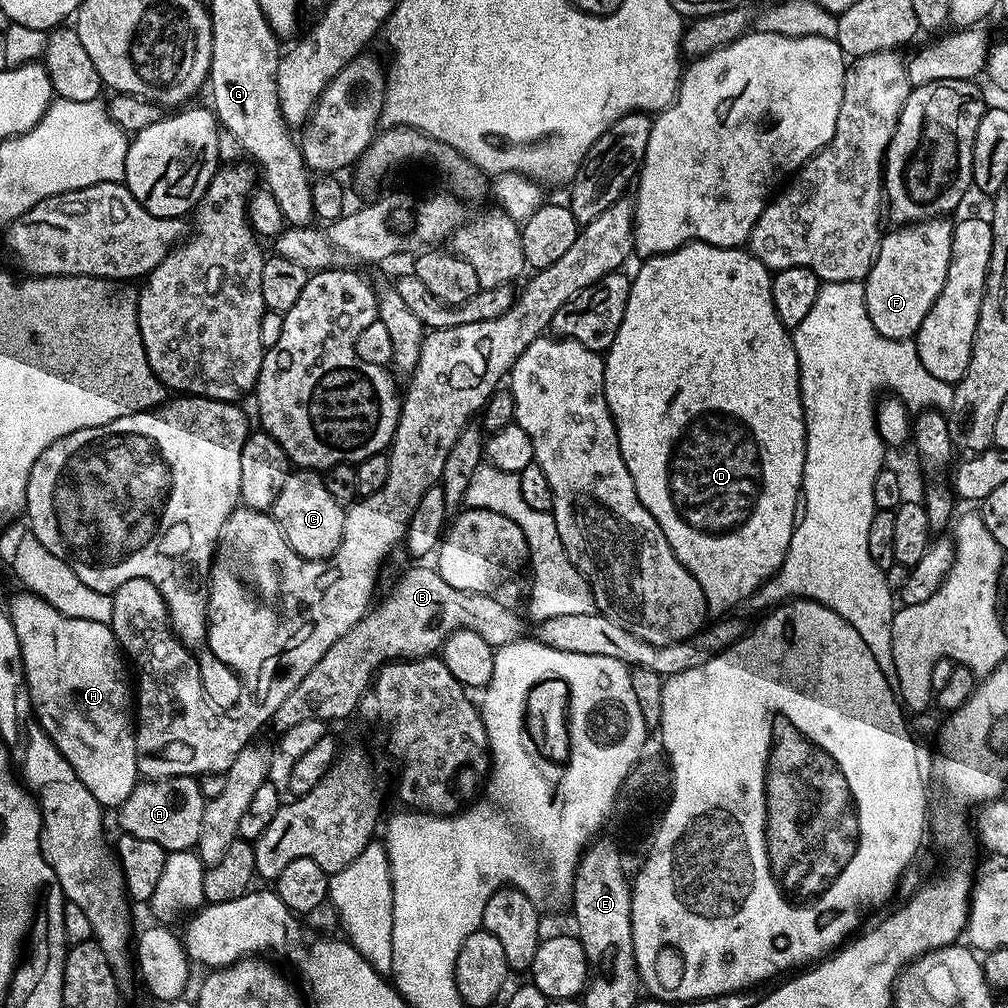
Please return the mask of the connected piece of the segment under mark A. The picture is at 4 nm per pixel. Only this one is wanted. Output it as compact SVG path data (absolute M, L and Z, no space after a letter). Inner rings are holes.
M175 776L169 780L141 779L130 798L120 804L119 831L125 836L158 842L158 846L162 846L167 853L192 850L198 842L198 830L202 830L205 803L200 781L195 776Z

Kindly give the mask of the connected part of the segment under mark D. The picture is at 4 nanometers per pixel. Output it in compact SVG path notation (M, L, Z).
M689 242L683 244L681 248L674 249L673 252L663 252L660 256L647 257L643 263L644 265L637 270L636 277L631 277L628 301L626 302L624 317L622 318L622 326L618 326L618 334L604 356L604 397L608 403L612 420L616 424L620 453L626 462L626 470L630 470L630 478L634 478L634 490L638 494L642 506L646 506L646 510L650 510L654 522L658 522L658 526L662 526L662 534L666 534L666 542L670 542L670 546L674 550L674 554L682 562L682 566L686 566L686 570L698 582L698 586L702 586L707 607L711 609L711 611L713 608L716 614L724 614L732 610L727 610L727 608L732 608L735 604L737 607L754 589L765 584L765 582L780 569L782 562L786 558L786 550L788 549L788 543L792 537L792 529L795 528L798 523L798 505L802 500L802 485L804 482L805 437L804 407L802 406L802 398L800 397L800 363L798 362L796 351L792 345L789 329L784 327L783 322L778 318L778 314L774 310L774 298L772 297L773 273L759 258L753 256L751 252L745 250L743 247L719 248L713 244Z

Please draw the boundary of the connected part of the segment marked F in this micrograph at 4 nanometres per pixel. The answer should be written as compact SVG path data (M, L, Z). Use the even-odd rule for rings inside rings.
M937 218L896 226L893 232L883 233L876 260L862 281L868 317L882 338L912 340L922 326L922 318L930 314L930 306L946 286L953 227L951 219Z

